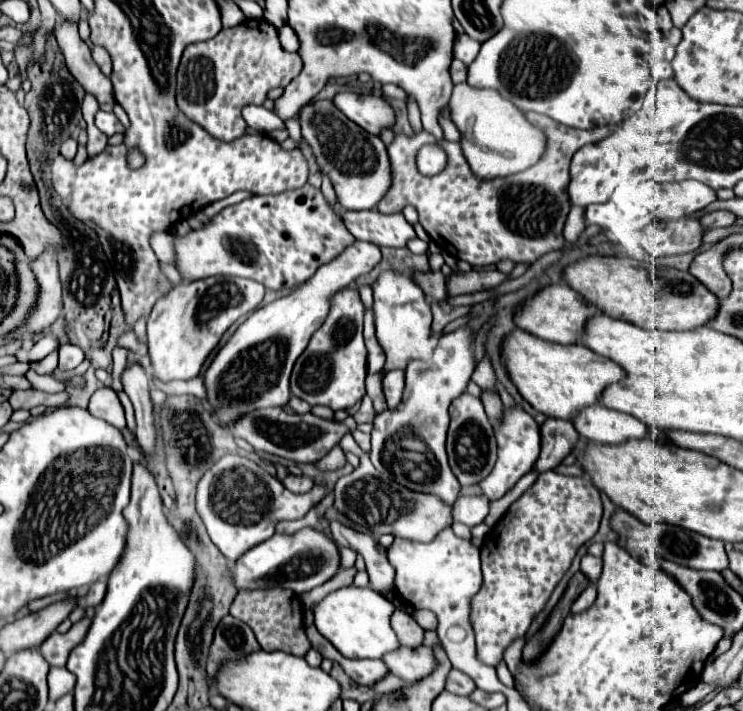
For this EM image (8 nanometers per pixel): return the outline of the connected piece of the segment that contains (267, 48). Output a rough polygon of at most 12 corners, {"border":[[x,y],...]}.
{"border":[[264,19],[186,47],[178,107],[212,137],[246,135],[302,71]]}

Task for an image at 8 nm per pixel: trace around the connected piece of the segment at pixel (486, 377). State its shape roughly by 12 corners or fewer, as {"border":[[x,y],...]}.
{"border":[[490,357],[478,363],[472,381],[484,389],[494,389],[494,367]]}

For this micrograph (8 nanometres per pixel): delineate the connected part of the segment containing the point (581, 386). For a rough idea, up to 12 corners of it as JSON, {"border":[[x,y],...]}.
{"border":[[522,329],[504,361],[522,397],[574,421],[626,371]]}

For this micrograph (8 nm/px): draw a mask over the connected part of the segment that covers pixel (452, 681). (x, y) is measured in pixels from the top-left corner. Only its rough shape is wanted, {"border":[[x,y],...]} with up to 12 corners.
{"border":[[452,669],[446,689],[470,695],[476,685],[466,673]]}

